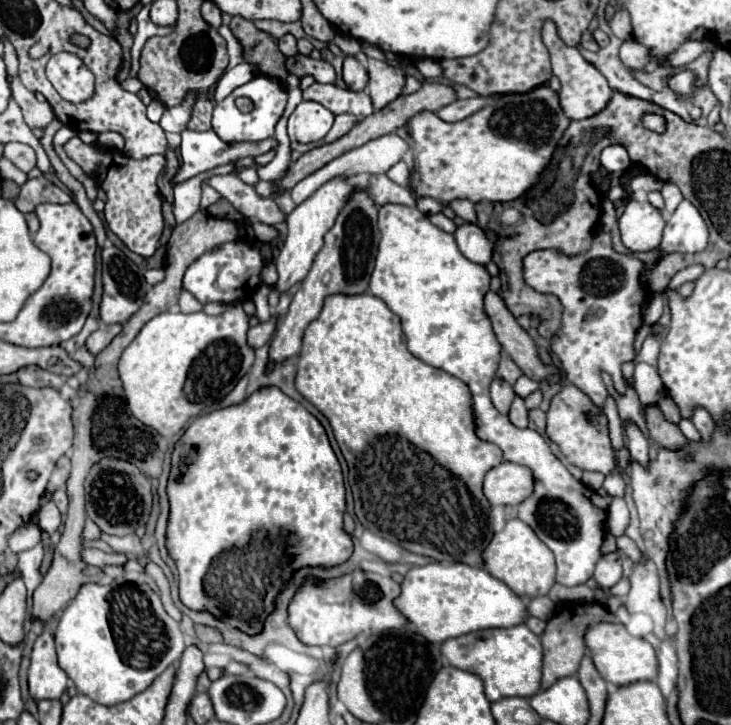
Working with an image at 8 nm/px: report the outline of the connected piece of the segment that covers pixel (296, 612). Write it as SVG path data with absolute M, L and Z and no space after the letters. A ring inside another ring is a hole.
M356 570L348 576L330 580L326 586L314 586L306 582L290 604L290 626L296 630L304 644L312 646L340 646L342 642L358 636L382 632L388 628L402 628L406 618L398 614L392 600L400 594L400 584L392 578Z

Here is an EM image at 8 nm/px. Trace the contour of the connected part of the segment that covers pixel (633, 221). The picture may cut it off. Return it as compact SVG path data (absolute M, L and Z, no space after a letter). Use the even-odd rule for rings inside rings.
M630 200L618 220L622 242L634 252L656 250L662 240L664 218L650 202Z

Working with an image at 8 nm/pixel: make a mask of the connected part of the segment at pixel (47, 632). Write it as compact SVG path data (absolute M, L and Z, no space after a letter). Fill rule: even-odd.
M46 622L42 634L34 644L32 664L28 670L28 684L30 684L30 696L34 700L44 700L44 698L54 700L66 692L68 676L56 662L54 630L50 622Z

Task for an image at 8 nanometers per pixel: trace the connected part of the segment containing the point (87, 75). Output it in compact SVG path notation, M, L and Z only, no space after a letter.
M54 54L46 66L46 76L68 102L84 102L94 94L94 74L74 54Z

